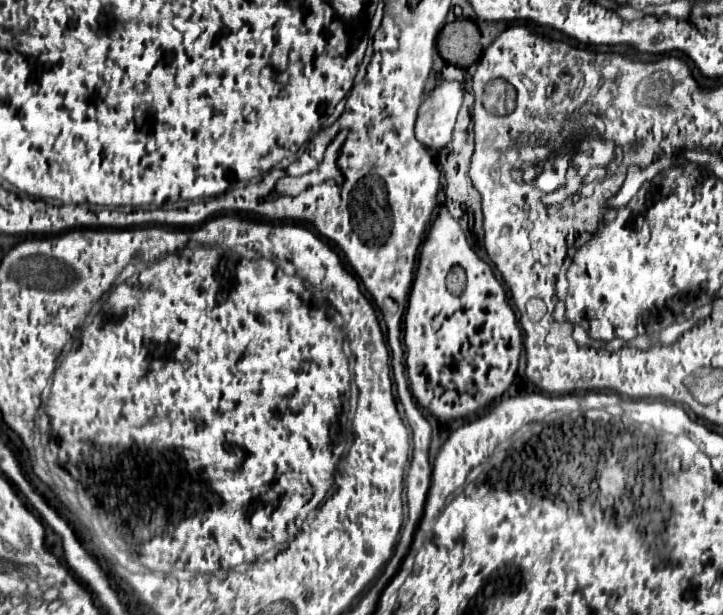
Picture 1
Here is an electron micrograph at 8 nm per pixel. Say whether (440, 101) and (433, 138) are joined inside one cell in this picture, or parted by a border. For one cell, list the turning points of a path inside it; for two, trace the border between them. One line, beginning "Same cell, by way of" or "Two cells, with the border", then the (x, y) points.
Same cell, by way of (440, 139)

